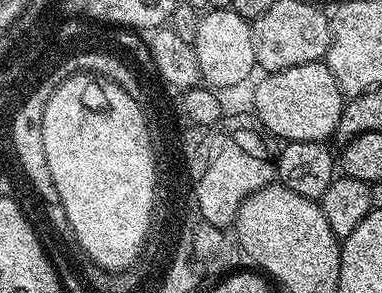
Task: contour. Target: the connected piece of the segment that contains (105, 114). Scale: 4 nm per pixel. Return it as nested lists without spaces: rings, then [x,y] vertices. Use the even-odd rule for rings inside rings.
[[[77,72],[51,89],[40,133],[46,146],[50,178],[60,184],[62,206],[68,207],[70,223],[76,224],[76,233],[84,240],[86,254],[91,254],[94,262],[108,264],[108,268],[128,264],[135,248],[140,248],[142,226],[148,225],[148,156],[151,150],[150,144],[144,141],[146,127],[140,120],[136,100],[128,100],[120,88],[97,80],[94,74]]]

